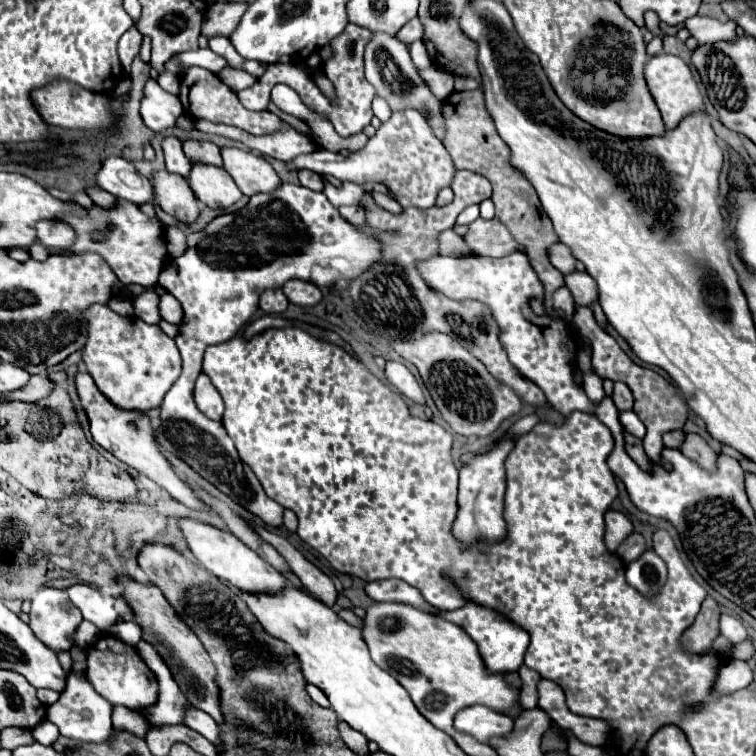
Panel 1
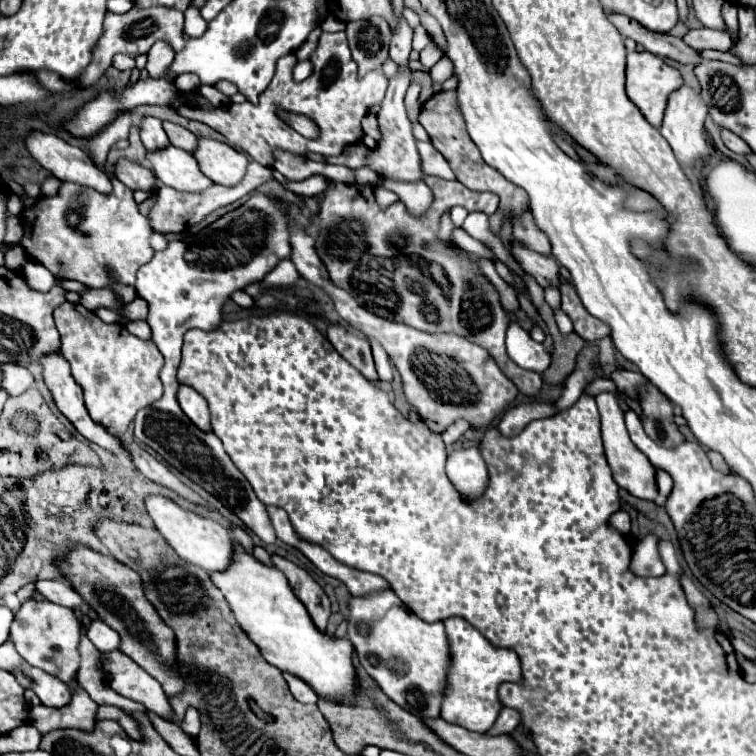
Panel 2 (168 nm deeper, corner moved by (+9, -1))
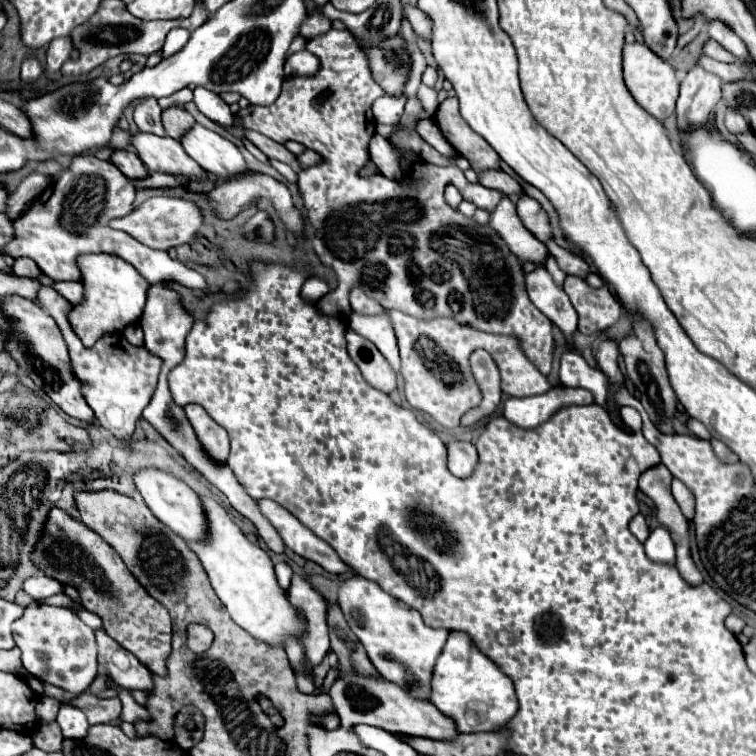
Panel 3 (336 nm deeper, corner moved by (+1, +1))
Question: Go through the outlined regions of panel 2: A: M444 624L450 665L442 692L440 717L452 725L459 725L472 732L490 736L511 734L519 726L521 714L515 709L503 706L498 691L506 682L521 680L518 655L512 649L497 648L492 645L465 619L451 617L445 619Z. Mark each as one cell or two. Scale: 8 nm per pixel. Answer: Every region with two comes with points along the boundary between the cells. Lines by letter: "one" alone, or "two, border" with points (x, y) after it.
A: two, border (503, 706), (498, 712), (494, 723), (484, 733)

